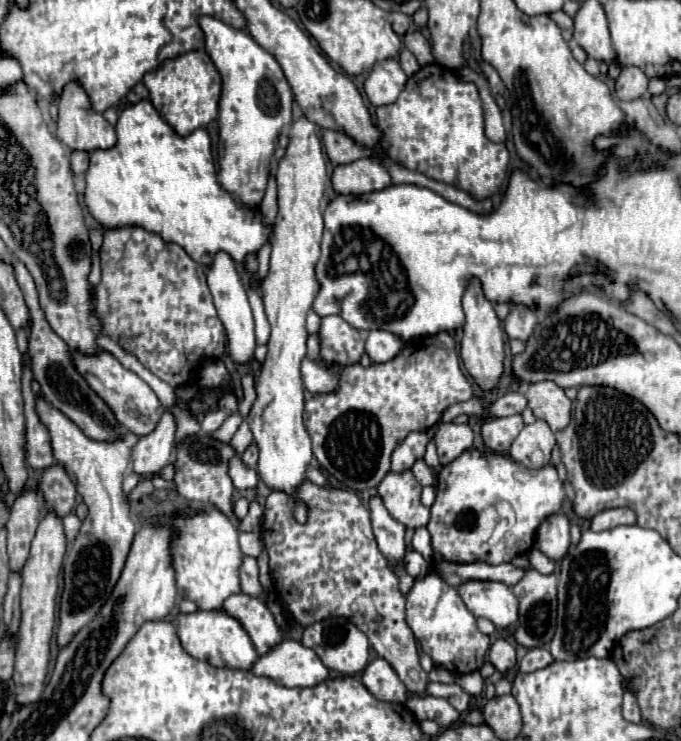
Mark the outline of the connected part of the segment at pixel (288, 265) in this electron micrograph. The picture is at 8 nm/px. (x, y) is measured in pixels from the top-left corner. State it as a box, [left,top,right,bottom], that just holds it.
[246,117,326,493]

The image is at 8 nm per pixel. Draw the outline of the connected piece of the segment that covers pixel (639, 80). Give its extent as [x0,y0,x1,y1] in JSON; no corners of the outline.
[616,67,648,101]

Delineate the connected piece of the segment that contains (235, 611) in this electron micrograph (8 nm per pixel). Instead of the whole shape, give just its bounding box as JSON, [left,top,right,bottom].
[222,593,284,655]

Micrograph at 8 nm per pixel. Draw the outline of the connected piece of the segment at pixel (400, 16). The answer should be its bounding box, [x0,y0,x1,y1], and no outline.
[390,13,410,37]

